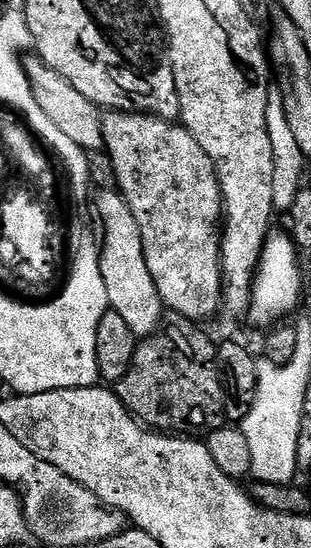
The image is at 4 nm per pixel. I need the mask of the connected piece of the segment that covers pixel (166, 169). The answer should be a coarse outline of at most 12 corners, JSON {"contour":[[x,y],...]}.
{"contour":[[183,124],[100,126],[165,310],[222,305],[224,200]]}

